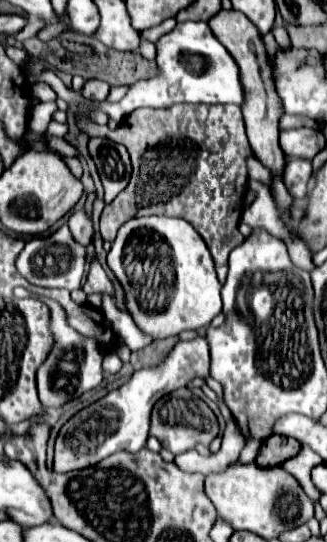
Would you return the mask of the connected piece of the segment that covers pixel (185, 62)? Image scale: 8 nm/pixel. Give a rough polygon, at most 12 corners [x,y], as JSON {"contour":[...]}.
{"contour":[[207,22],[157,40],[159,76],[117,102],[135,108],[243,104],[239,68]]}

